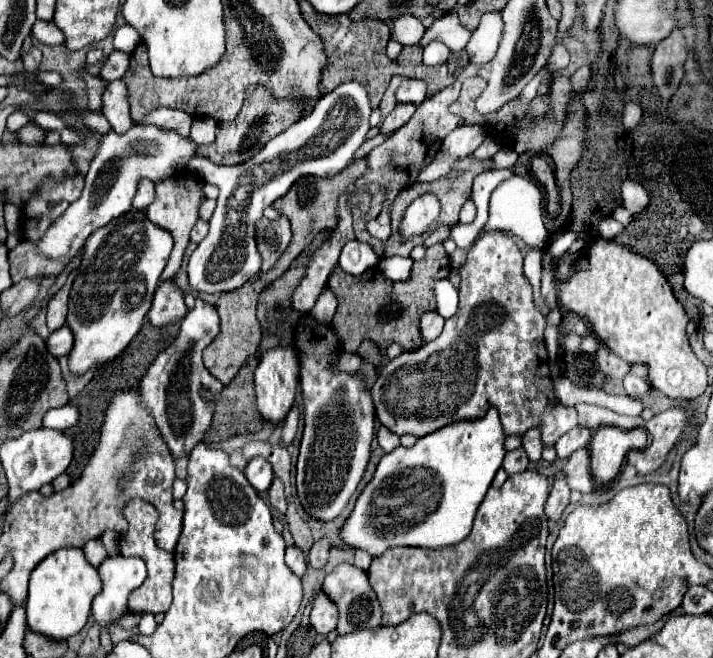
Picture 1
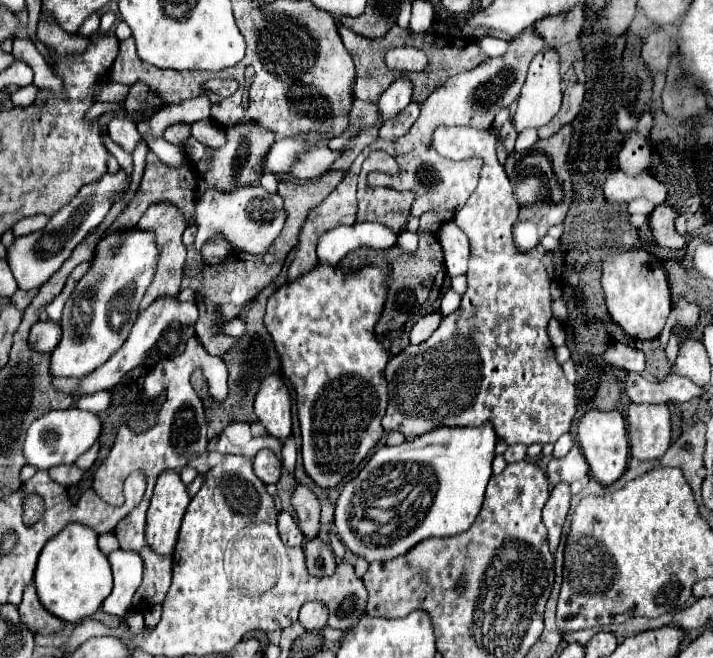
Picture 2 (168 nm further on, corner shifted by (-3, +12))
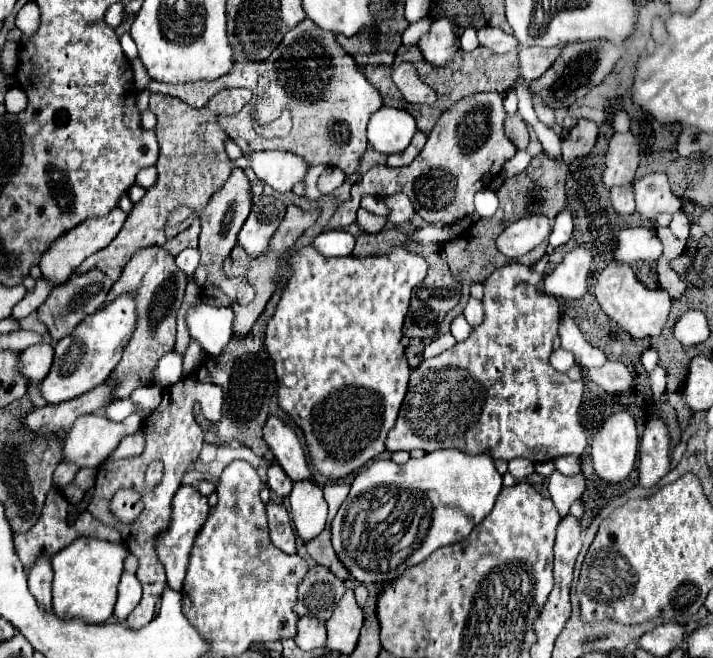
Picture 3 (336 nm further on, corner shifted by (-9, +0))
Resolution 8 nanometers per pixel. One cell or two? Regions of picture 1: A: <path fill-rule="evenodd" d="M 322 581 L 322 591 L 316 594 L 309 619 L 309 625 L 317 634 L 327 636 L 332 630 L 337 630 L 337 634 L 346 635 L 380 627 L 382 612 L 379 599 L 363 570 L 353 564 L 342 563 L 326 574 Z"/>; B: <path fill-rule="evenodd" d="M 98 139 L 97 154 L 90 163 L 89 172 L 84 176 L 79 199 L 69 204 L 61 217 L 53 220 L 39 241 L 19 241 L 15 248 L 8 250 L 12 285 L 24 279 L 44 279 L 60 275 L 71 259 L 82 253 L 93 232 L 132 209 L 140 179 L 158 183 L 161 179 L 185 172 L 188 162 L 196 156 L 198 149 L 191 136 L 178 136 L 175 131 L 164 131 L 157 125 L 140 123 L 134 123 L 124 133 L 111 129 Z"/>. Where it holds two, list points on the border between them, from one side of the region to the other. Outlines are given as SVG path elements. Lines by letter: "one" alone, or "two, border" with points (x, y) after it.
A: two, border (323, 590), (338, 611), (336, 629)
B: one

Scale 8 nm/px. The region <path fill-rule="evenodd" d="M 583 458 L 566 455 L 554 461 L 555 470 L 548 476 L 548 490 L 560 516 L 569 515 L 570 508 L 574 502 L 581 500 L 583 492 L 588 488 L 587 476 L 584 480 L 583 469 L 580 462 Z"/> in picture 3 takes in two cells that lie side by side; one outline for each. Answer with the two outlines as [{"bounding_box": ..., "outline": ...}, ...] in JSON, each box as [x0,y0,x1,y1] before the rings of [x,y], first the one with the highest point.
[{"bounding_box":[554,455,583,476],"outline":[[[566,455],[561,458],[558,458],[554,461],[555,469],[558,470],[561,474],[565,476],[574,476],[578,473],[583,472],[583,469],[580,468],[580,462],[583,461],[583,458]]]},{"bounding_box":[547,469,589,516],"outline":[[[555,469],[548,476],[547,487],[560,516],[569,515],[572,504],[581,500],[583,492],[589,486],[586,484],[586,481],[589,483],[589,480],[587,476],[585,477],[586,480],[584,480],[584,475],[584,472],[581,472],[574,476],[565,476]]]}]

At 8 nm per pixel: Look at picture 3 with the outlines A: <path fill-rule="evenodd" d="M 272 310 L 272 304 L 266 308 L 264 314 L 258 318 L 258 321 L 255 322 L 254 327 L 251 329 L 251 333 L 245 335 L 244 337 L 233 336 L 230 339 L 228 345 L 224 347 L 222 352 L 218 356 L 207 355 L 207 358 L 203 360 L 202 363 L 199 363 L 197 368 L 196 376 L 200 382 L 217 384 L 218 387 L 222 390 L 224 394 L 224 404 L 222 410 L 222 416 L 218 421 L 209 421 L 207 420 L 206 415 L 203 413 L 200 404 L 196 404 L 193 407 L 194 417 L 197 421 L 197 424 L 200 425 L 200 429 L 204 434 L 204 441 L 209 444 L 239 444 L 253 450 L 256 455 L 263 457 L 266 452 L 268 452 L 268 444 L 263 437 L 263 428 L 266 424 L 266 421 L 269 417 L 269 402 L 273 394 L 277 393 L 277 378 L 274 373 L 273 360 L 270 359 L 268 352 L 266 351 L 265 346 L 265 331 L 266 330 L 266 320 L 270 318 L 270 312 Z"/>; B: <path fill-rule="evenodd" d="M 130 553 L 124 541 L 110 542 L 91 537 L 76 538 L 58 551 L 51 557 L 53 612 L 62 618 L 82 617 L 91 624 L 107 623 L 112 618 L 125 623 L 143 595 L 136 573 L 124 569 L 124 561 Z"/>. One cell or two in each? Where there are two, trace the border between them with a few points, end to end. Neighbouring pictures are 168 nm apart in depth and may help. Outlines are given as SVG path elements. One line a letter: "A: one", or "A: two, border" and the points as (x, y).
A: one
B: two, border (124, 570), (120, 574), (116, 589), (116, 598), (112, 612), (114, 617)

